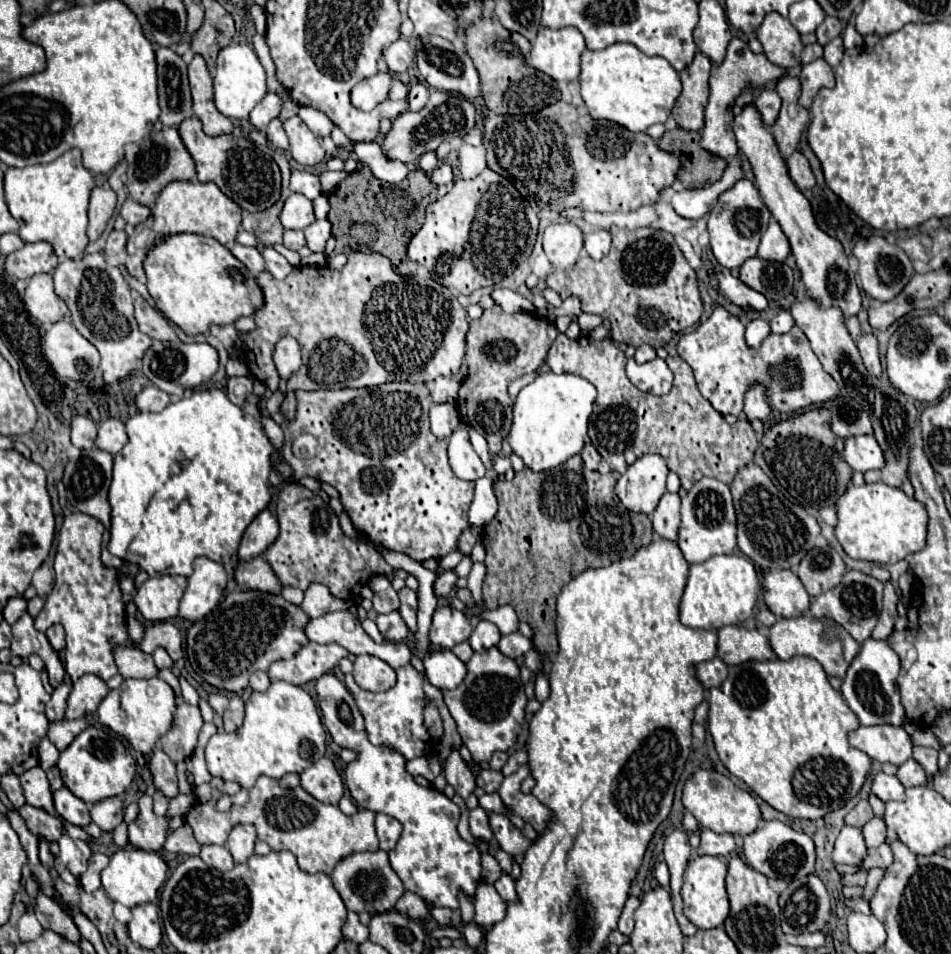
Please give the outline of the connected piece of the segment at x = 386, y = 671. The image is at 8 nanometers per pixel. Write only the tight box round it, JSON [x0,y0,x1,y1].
[352,655,396,691]

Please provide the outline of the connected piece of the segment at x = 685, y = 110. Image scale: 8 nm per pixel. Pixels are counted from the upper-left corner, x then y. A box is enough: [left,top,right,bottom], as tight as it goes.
[672,53,712,131]

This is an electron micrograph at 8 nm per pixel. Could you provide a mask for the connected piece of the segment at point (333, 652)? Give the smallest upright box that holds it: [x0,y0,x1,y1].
[268,643,349,685]

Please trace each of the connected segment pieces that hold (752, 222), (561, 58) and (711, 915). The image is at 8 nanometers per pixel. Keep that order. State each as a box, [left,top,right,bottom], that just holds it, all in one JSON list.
[[708,179,770,269],[526,27,586,83],[682,855,728,929]]

